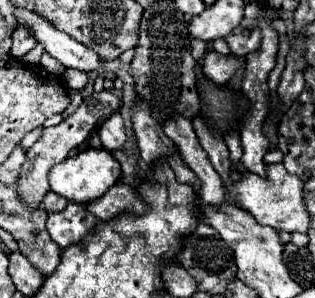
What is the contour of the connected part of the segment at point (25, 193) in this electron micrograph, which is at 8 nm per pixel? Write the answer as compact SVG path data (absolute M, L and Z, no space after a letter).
M94 92L92 98L86 98L84 104L80 104L80 108L72 116L62 120L58 126L42 130L42 136L38 138L38 142L26 152L26 164L22 164L22 172L16 182L16 190L28 208L32 210L40 208L44 196L50 192L50 184L48 184L50 168L66 160L72 148L80 146L90 136L90 132L98 128L98 124L102 124L108 116L112 116L118 110L120 110L120 100L112 92Z

